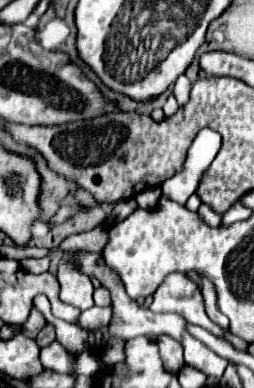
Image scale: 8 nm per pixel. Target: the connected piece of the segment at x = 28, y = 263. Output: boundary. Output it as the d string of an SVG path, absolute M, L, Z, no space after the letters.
M26 258L20 261L21 269L32 274L47 272L50 266L50 259L44 258Z

